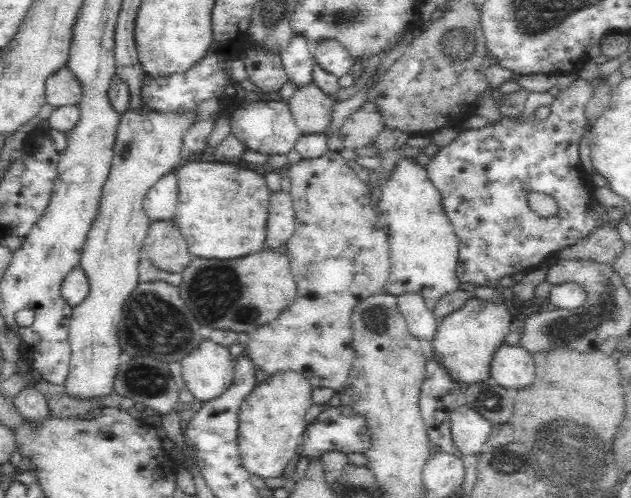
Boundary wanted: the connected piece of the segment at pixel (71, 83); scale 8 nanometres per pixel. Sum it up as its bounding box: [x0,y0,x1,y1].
[44,66,82,106]

